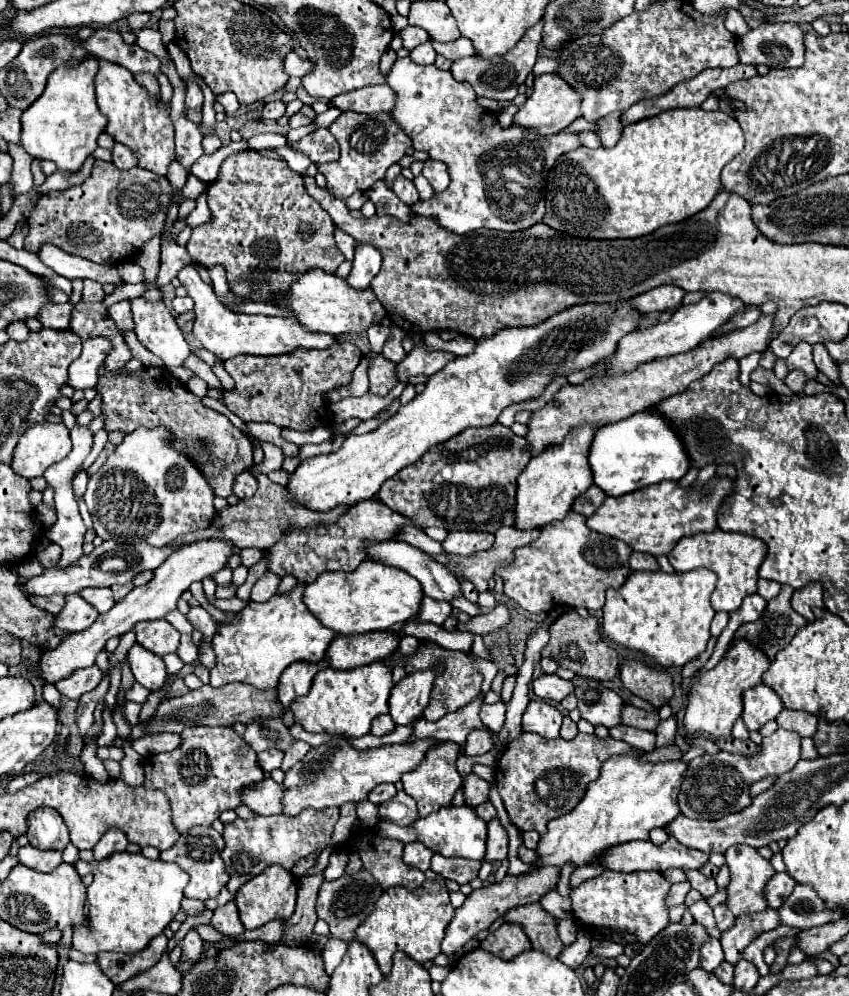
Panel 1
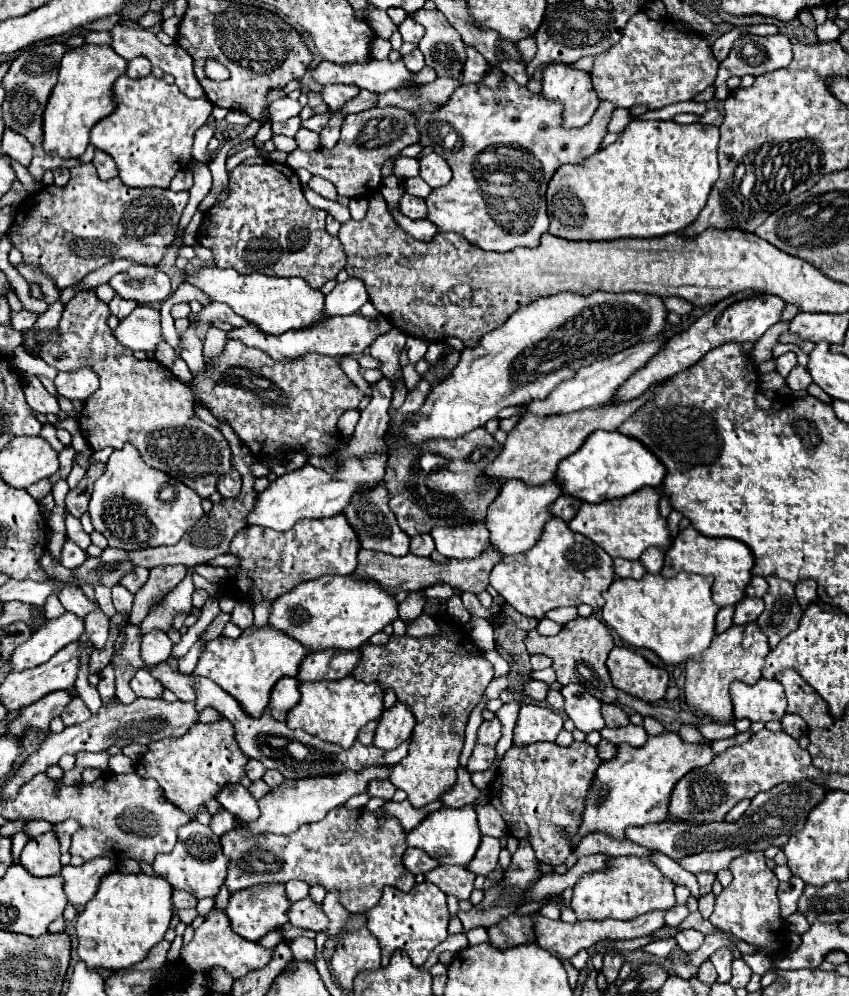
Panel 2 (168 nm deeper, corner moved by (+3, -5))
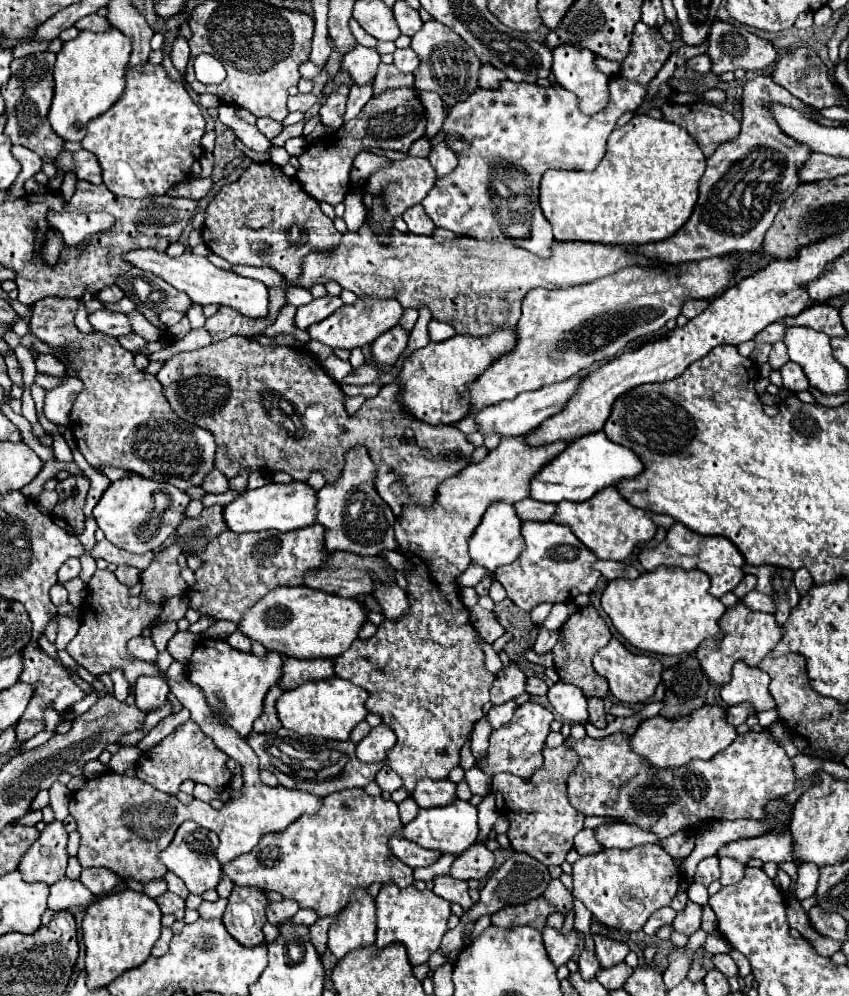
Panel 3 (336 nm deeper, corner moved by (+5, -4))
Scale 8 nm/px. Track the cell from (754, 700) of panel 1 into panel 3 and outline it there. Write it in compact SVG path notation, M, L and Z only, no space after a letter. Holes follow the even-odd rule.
M737 661L733 665L731 681L721 689L721 699L727 707L739 705L739 703L751 703L755 713L771 711L775 709L775 701L771 699L769 683L771 679L767 673Z

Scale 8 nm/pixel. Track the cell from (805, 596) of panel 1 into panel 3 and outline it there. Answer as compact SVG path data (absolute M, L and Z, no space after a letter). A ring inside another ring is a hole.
M797 569L793 581L795 581L795 587L797 587L797 591L799 591L801 597L807 595L807 591L809 591L811 585L813 585L813 579L811 579L811 575L809 575L807 569Z

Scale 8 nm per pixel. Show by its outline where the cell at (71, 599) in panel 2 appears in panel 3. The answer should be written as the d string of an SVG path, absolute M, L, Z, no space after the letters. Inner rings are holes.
M57 583L57 585L51 587L51 601L53 601L55 607L67 603L67 589L61 583Z

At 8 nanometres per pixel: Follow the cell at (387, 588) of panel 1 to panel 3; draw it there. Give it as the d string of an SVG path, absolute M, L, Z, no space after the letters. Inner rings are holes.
M277 587L245 613L239 631L249 639L263 643L269 651L279 651L297 659L315 659L339 657L359 637L359 631L367 621L367 609L357 599L309 587Z

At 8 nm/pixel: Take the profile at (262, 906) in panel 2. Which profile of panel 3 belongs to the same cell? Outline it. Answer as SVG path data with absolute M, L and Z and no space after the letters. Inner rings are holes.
M235 887L229 895L229 903L223 915L223 923L227 927L227 931L231 933L231 937L235 937L241 945L245 947L255 947L263 943L263 925L267 923L267 907L269 907L269 899L265 895L263 889L259 887Z

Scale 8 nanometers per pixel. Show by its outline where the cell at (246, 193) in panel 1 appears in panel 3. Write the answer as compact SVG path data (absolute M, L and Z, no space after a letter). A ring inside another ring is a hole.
M271 161L251 163L237 181L221 187L207 207L207 219L201 229L201 237L215 255L223 257L231 265L267 265L281 273L291 285L299 285L299 277L303 273L301 265L309 253L331 253L335 245L341 243L341 233L321 211L319 203L303 191L297 179L287 177L283 169ZM261 205L271 209L273 221L261 229L251 229L247 225L247 217L251 211L255 211L255 207Z

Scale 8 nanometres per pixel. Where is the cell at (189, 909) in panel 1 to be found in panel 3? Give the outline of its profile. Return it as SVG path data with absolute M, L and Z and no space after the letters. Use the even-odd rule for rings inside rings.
M167 873L167 875L165 875L165 881L167 881L167 885L169 885L169 891L171 891L171 893L179 895L181 899L187 899L189 891L185 889L185 883L183 883L183 881L179 881L173 873Z

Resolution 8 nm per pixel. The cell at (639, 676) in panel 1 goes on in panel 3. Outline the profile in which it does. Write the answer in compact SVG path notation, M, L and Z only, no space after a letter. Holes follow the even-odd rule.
M611 639L593 657L593 667L599 675L603 675L609 681L611 695L615 695L619 701L629 703L629 705L639 705L639 703L645 703L647 699L651 699L657 685L661 683L661 673L663 673L663 665L659 663L659 659L647 657L647 655L633 655L617 639Z

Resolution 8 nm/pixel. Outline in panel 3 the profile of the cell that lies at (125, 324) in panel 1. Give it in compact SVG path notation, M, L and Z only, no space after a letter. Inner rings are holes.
M111 285L111 287L105 287L103 291L99 291L97 299L101 303L117 303L117 301L123 299L123 291L117 285Z

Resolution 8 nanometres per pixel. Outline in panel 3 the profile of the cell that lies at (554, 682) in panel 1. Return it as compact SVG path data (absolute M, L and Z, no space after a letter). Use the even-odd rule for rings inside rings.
M511 663L509 669L505 671L505 675L501 679L495 679L495 683L491 687L491 703L501 705L501 703L525 693L525 685L527 685L527 677L519 671L519 667L515 663Z

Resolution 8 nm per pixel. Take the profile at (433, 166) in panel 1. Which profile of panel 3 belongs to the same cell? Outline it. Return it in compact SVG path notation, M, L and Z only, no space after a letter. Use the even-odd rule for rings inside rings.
M445 143L435 145L427 159L431 161L431 167L435 167L437 179L441 179L443 175L449 175L457 167L457 155Z

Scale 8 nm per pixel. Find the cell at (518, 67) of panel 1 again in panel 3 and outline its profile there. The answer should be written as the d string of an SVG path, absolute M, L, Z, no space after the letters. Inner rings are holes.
M415 89L419 95L419 101L423 103L425 111L427 111L427 137L435 137L443 125L445 119L445 103L443 99L439 99L439 95L435 95L433 91L419 91Z

